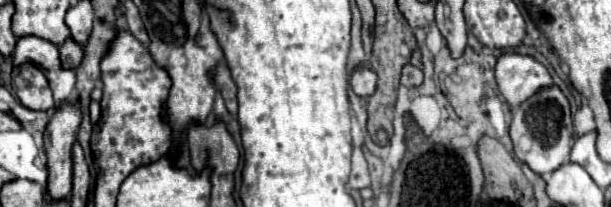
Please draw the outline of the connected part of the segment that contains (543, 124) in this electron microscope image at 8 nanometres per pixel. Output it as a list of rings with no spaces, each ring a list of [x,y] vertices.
[[[545,88],[527,102],[523,102],[519,108],[513,110],[513,122],[511,122],[511,140],[515,156],[525,162],[535,174],[545,176],[561,168],[571,152],[573,142],[573,124],[571,124],[571,108],[565,94],[557,88]]]

